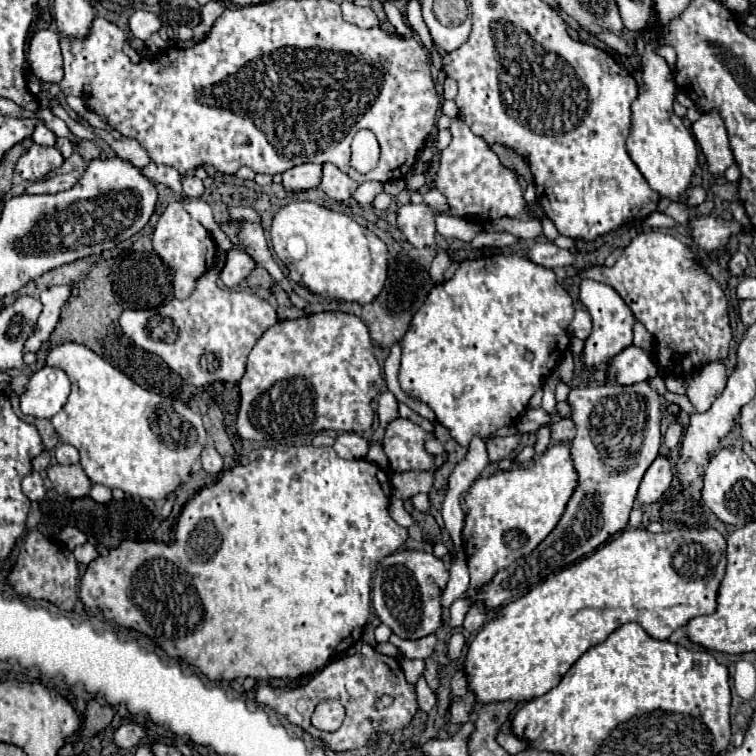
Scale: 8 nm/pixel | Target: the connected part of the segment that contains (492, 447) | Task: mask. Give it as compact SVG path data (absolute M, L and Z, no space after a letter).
M512 435L512 437L490 437L488 443L486 443L490 461L496 463L496 461L504 459L512 451L516 451L518 445L520 445L520 435Z

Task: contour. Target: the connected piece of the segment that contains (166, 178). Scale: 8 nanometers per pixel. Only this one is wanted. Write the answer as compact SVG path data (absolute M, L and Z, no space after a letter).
M150 163L148 167L142 169L142 173L154 181L154 183L162 183L166 187L172 187L176 193L182 191L180 187L180 173L172 167L166 167L166 165L156 165L156 163Z

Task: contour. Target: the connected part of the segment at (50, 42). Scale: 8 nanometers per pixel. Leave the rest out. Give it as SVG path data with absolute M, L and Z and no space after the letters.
M34 31L28 47L28 63L32 73L46 83L60 83L62 71L62 53L58 43L58 33L54 31Z

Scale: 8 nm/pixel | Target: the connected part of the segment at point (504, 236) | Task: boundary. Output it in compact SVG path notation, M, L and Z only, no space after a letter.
M480 231L474 239L472 239L472 247L480 249L480 247L510 247L516 243L516 237L510 233L500 233L500 231Z

